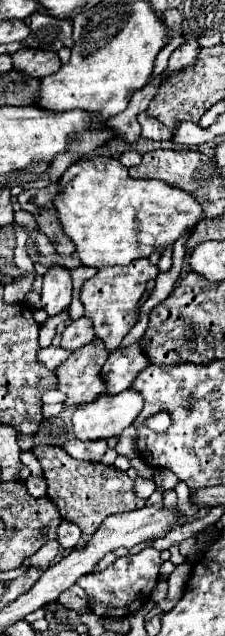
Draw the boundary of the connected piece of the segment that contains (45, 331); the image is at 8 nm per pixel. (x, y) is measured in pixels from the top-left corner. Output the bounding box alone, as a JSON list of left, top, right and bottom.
[38,310,71,348]

